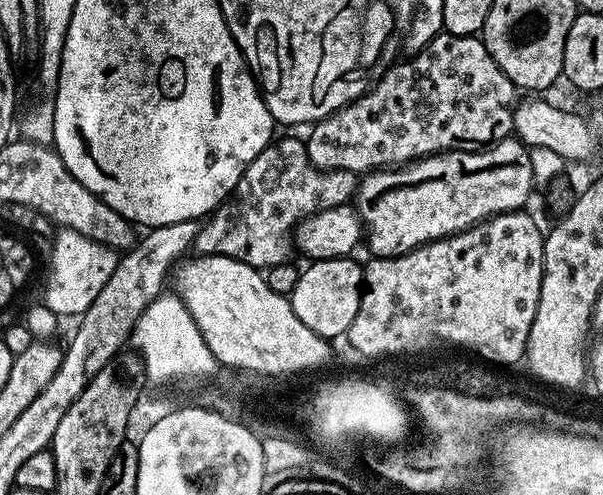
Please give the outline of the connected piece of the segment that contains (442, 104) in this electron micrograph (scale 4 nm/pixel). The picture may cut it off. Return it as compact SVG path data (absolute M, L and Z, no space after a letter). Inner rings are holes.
M444 32L419 54L403 61L407 62L400 66L388 65L361 97L310 127L311 135L305 138L305 145L309 160L315 167L319 170L348 170L362 176L373 170L405 166L418 158L428 158L430 154L477 150L512 137L511 111L517 102L517 87L505 72L501 72L493 56L489 56L482 37L462 38Z

